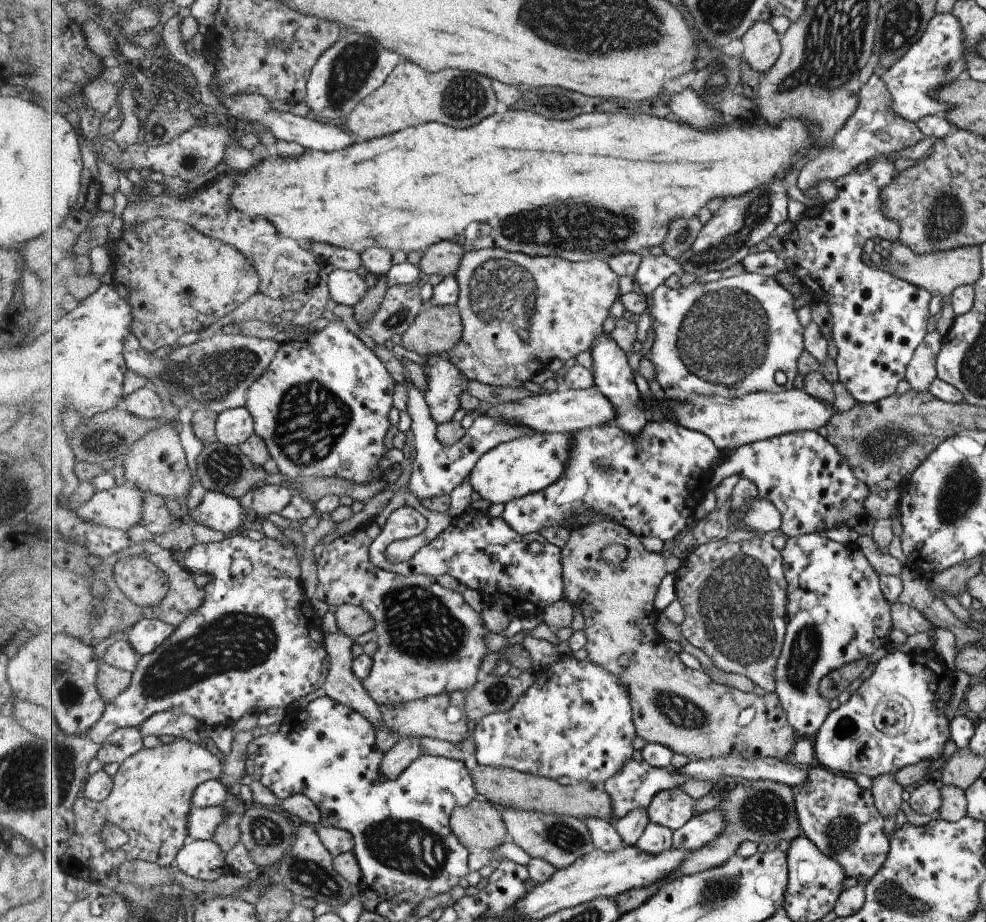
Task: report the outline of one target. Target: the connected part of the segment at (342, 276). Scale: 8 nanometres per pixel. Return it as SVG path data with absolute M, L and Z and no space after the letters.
M335 269L327 285L330 288L330 298L341 305L354 307L360 303L370 289L363 277L356 271Z

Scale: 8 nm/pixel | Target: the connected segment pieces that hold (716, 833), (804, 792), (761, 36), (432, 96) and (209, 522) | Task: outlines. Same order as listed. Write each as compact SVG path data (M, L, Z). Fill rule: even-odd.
M719 807L698 813L685 826L674 831L673 847L698 851L717 840L724 833L727 823Z
M815 764L809 766L807 769L808 779L800 786L792 786L793 792L796 795L796 809L798 812L798 817L802 826L803 835L809 837L809 840L817 847L819 853L823 854L827 858L834 860L835 863L839 864L840 868L843 871L843 874L846 877L853 877L855 880L866 884L869 879L881 868L881 865L884 863L886 859L886 854L888 853L889 848L889 839L885 836L885 832L883 832L883 817L881 813L875 808L872 794L869 794L869 790L863 790L863 788L859 788L855 782L853 782L853 778L847 778L847 776L841 776L841 774L833 774L833 770L826 769L823 765Z
M768 22L751 27L744 38L743 57L751 68L762 76L772 70L782 53L782 37Z
M403 62L389 82L385 82L372 95L369 95L351 115L344 127L358 140L368 141L379 136L395 134L409 126L427 124L431 120L443 122L455 128L475 126L487 116L495 114L497 96L487 76L463 70L445 70L439 74L431 74L417 64Z
M206 491L200 503L189 514L197 525L205 525L227 536L235 534L249 519L247 508L241 500L219 491Z

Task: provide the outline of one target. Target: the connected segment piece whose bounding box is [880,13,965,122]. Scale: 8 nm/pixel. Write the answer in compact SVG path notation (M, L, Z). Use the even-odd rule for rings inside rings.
M951 13L934 14L927 22L921 38L909 45L893 64L881 72L880 77L891 95L892 111L911 122L925 115L943 115L949 106L934 99L932 94L941 85L965 75L962 59L964 46L957 19Z

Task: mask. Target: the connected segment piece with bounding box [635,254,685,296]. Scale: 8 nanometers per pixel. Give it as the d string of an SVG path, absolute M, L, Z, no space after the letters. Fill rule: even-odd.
M667 254L659 256L645 256L640 269L635 276L635 281L639 284L640 290L646 295L656 291L667 278L671 276L681 276L685 272L683 265L678 259Z

